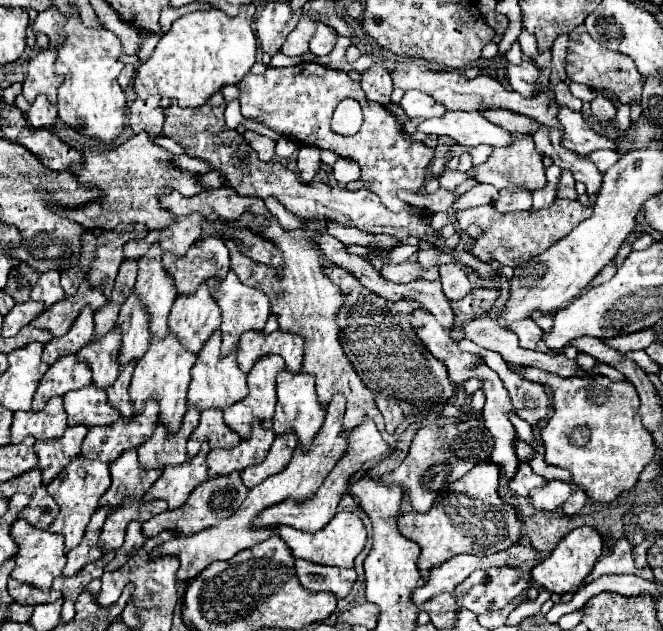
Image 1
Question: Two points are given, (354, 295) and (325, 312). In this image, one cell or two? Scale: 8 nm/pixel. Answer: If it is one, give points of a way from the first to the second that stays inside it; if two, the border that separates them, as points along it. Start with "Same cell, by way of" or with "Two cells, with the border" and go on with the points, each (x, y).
Two cells, with the border (325, 262), (323, 274), (335, 284), (335, 287), (344, 296), (343, 305), (339, 308), (336, 319), (339, 325), (339, 342), (349, 362)

